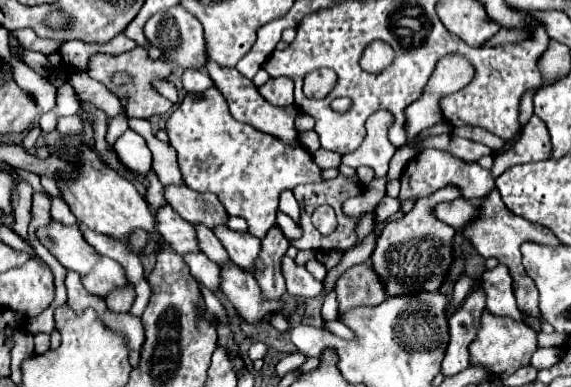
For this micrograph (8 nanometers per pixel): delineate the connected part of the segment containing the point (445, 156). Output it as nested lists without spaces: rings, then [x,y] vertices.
[[[423,149],[403,171],[401,175],[401,199],[403,199],[403,213],[407,213],[417,199],[445,187],[445,185],[457,185],[467,199],[483,199],[489,191],[495,187],[495,179],[487,169],[483,169],[479,163],[467,163],[463,159],[453,157],[447,151],[441,149]]]

